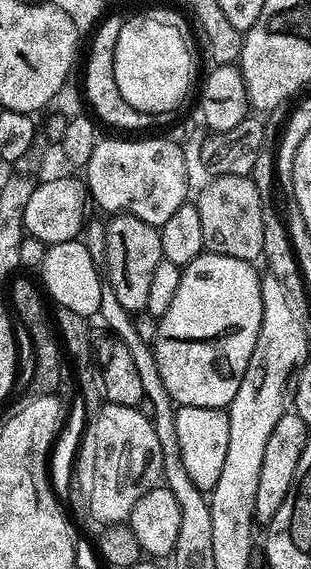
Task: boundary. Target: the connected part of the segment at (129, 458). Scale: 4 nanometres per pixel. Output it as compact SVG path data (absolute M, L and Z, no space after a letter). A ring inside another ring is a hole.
M106 402L99 414L86 423L85 432L81 435L81 448L77 452L75 465L75 484L85 495L85 504L89 512L98 520L98 525L108 526L128 521L131 510L147 490L158 487L162 479L161 467L163 454L159 450L159 438L155 438L152 419L144 417L138 407L128 408Z

